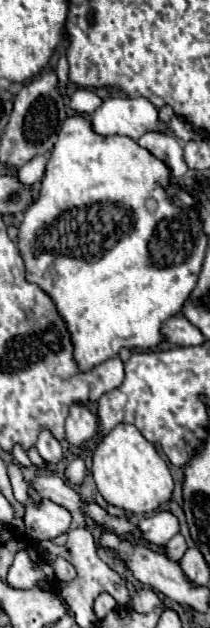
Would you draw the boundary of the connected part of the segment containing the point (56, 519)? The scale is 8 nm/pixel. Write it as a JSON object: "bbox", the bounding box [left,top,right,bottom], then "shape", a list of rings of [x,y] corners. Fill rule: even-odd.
{"bbox":[24,487,72,541],"shape":[[[30,487],[30,499],[24,511],[26,533],[34,541],[48,541],[56,535],[64,533],[72,523],[72,515],[66,507],[56,505],[48,499],[38,497],[38,493]],[[32,501],[40,501],[40,507],[34,507]]]}

